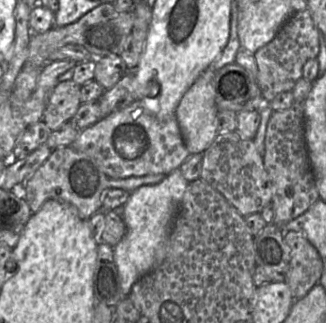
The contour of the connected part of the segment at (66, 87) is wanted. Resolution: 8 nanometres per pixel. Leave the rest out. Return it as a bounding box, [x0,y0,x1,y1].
[43,79,82,131]

